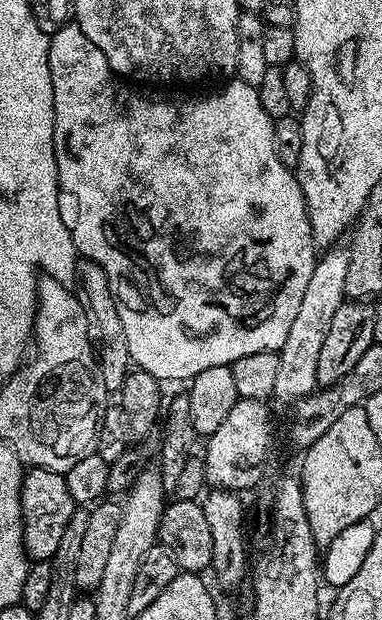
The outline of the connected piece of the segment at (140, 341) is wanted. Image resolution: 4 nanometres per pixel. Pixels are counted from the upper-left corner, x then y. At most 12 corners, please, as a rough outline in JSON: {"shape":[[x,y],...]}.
{"shape":[[50,33],[61,222],[160,382],[278,352],[317,245],[258,87]]}

